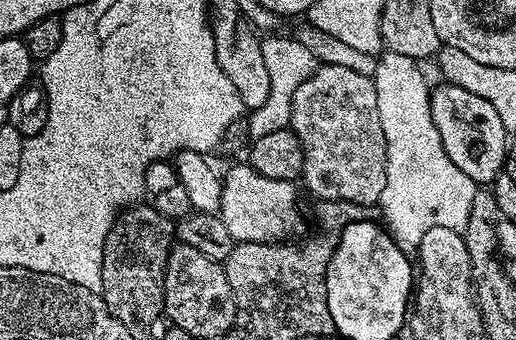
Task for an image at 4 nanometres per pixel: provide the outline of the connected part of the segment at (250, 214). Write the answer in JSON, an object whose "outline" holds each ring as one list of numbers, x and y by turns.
{"outline":[[249,163,238,164,222,181,221,217,228,234,239,245,276,244,289,241,298,232,302,216,298,213,298,192,295,181,264,178]]}

